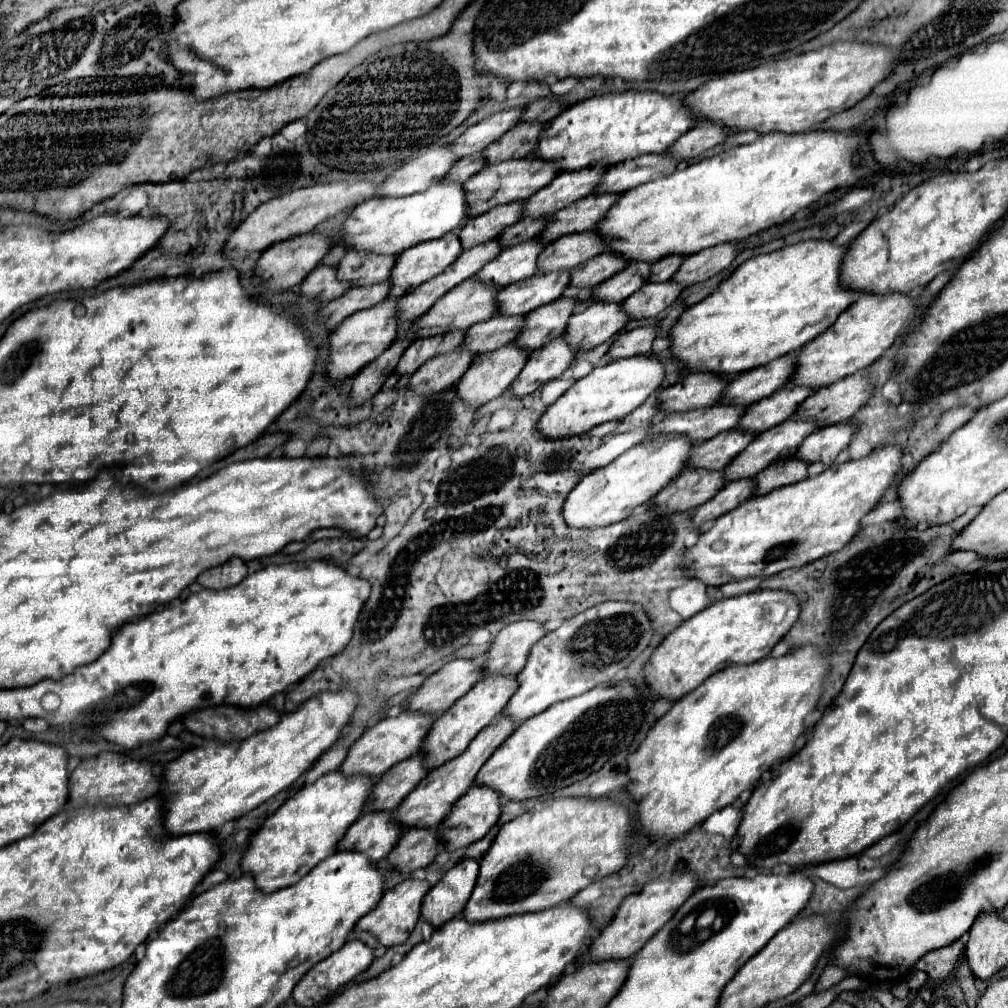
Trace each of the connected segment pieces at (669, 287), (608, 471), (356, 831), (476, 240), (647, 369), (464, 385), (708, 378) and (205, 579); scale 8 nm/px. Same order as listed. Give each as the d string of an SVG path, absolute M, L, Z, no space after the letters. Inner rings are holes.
M671 280L657 284L647 282L623 302L623 312L633 320L655 318L659 312L671 306L679 294L681 294L681 286Z
M681 434L659 436L653 442L629 448L611 464L583 476L563 502L561 512L565 524L571 528L601 528L621 522L633 508L651 500L657 490L669 484L669 480L673 480L685 468L691 446L693 442L685 440Z
M389 812L363 814L349 826L339 840L337 850L355 850L369 856L371 862L383 860L397 844L403 828L391 818Z
M511 202L495 210L489 210L487 214L477 216L475 220L465 222L465 226L457 232L461 246L467 250L471 246L497 238L507 226L515 224L521 218L521 210L523 210L523 202Z
M631 356L609 362L605 366L597 366L591 374L577 380L559 400L555 400L549 410L545 410L545 414L537 422L537 430L543 438L561 440L565 436L579 436L603 422L621 420L635 408L639 408L649 394L657 392L663 376L665 374L661 362L649 356Z
M507 344L499 350L487 352L487 354L479 354L475 356L473 364L469 366L469 370L465 372L465 376L461 376L461 380L457 382L457 396L469 406L469 408L479 408L483 404L487 404L489 400L501 396L503 392L507 392L507 388L511 386L511 382L519 376L523 364L527 360L527 352L517 348L515 344Z
M693 372L683 376L677 384L661 390L657 408L663 412L689 412L707 408L719 402L719 394L727 386L727 378L709 372Z
M229 558L225 564L215 566L207 572L203 572L197 582L203 588L211 588L211 590L223 590L229 586L239 584L243 578L247 576L247 566L241 558Z

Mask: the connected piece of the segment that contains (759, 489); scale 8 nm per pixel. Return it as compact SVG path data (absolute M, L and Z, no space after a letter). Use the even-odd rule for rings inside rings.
M787 458L787 460L779 460L777 464L771 464L769 468L761 470L755 476L755 482L757 482L755 484L755 496L763 496L775 488L805 480L807 466L809 466L807 462L801 462L795 458Z

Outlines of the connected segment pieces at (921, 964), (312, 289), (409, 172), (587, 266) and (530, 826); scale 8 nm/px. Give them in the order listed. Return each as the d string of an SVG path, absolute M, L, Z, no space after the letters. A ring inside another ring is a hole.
M959 938L959 940L955 940L953 944L949 944L949 946L945 946L945 948L939 948L939 950L933 950L933 952L929 952L927 956L923 956L923 958L915 964L915 968L917 968L917 970L923 970L923 972L927 974L927 982L925 982L925 984L937 986L937 984L941 984L943 980L947 980L949 974L953 972L955 964L957 964L957 958L961 956L963 948L965 948L965 944L963 944L963 940Z
M317 266L297 288L297 292L305 298L319 298L321 302L335 300L349 290L347 282L339 282L335 276L335 268L331 266Z
M449 146L431 148L407 164L395 168L383 184L377 186L375 198L391 198L391 196L409 196L415 192L421 192L429 188L433 182L439 182L445 172L457 162L453 152L449 152Z
M603 252L601 256L595 256L593 260L587 260L585 264L579 264L577 268L573 268L569 276L569 286L593 288L603 280L611 278L613 274L621 272L625 266L627 266L627 260L623 260L621 256Z
M545 800L501 826L497 840L481 858L479 880L463 910L463 918L469 922L499 920L571 900L583 886L625 866L625 842L631 834L627 808L613 800Z

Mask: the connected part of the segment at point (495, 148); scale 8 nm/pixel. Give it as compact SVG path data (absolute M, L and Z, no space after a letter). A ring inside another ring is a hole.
M517 124L509 132L505 132L497 142L489 144L483 150L485 164L505 162L509 158L525 158L533 152L539 140L539 132L545 124Z

